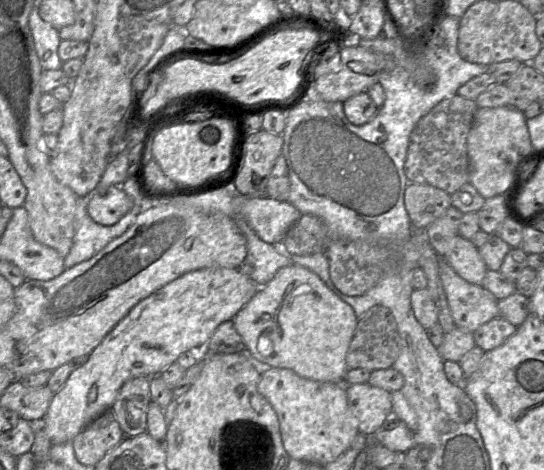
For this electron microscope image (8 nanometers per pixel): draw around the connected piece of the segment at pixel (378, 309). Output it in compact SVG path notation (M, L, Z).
M375 305L359 319L350 342L346 364L348 369L364 368L370 372L393 366L400 352L400 335L393 313L388 307Z

